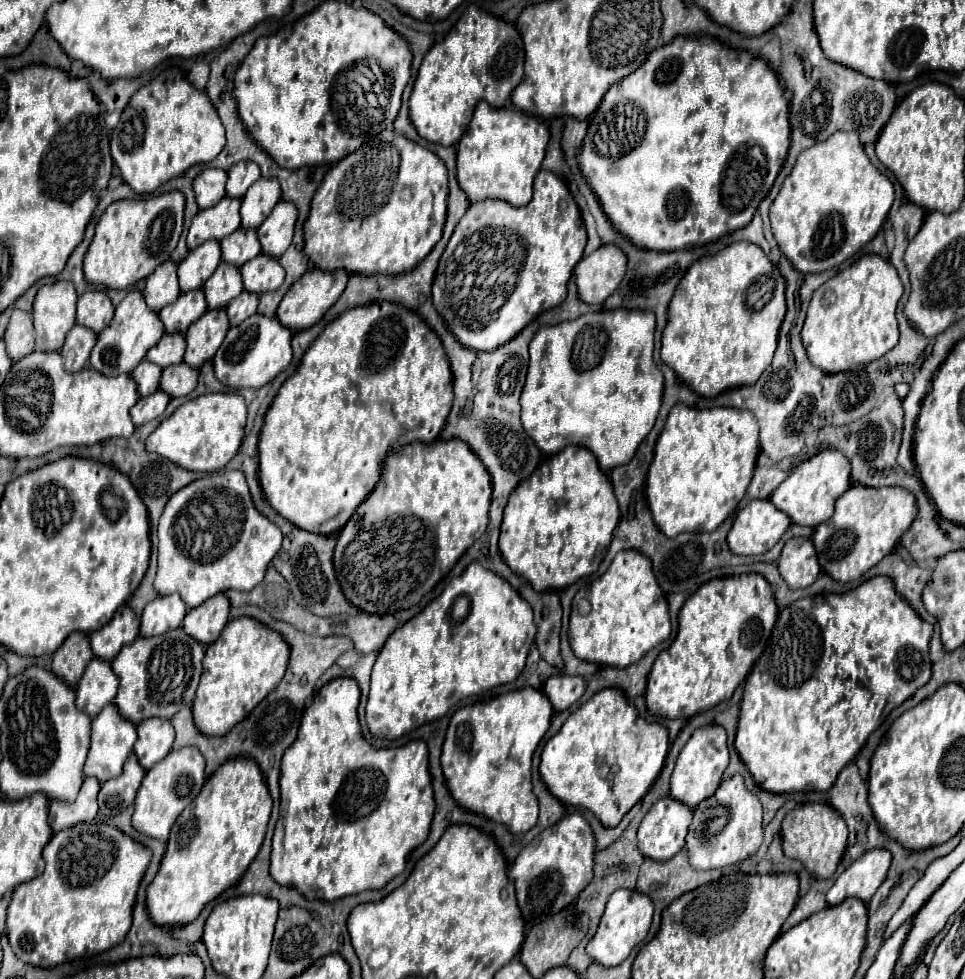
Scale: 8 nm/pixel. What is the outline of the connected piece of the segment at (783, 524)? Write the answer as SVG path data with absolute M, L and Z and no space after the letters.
M756 499L756 503L748 503L738 511L728 533L730 551L736 555L762 555L780 541L788 525L788 515L768 499Z

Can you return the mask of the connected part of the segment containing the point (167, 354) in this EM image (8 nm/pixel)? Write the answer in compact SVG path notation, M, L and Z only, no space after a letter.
M164 335L154 347L148 349L146 353L146 359L150 363L156 363L158 367L168 367L168 365L176 365L176 363L182 363L182 357L184 357L184 351L186 351L186 341L184 341L184 335Z

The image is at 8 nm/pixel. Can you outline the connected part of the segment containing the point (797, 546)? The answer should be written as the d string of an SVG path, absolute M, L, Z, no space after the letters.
M794 537L786 541L778 559L778 569L782 579L792 589L802 589L812 585L820 573L812 541L804 537Z

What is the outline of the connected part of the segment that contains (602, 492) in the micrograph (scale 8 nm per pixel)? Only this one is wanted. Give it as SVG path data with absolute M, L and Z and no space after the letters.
M570 445L564 451L556 453L550 459L548 467L536 467L536 471L528 479L524 479L524 483L520 483L516 491L512 491L504 509L500 529L500 553L508 567L516 571L516 575L530 581L538 593L558 591L576 583L584 575L596 573L612 541L612 533L618 525L618 519L620 511L612 483L600 471L596 457L584 447Z

